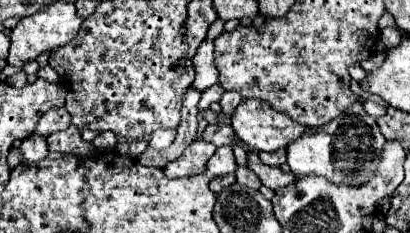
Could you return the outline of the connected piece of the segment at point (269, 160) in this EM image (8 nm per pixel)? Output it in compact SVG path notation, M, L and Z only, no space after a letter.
M281 148L281 150L275 150L275 152L259 152L259 158L263 164L267 166L283 166L287 162L287 150Z

